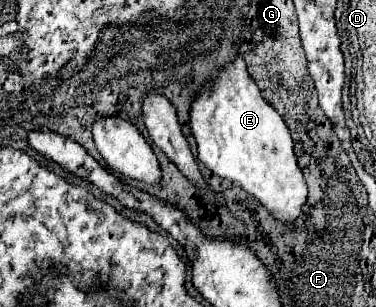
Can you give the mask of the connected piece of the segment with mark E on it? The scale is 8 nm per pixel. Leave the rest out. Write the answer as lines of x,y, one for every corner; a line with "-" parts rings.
241,57
197,95
191,107
191,131
197,139
197,159
213,175
239,183
277,221
293,227
307,203
307,183
297,165
285,121
263,99

